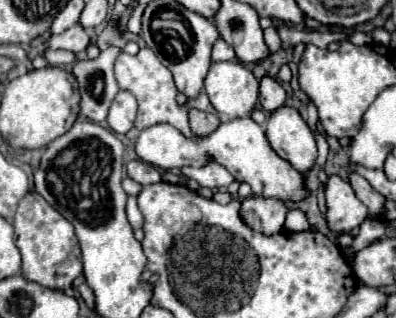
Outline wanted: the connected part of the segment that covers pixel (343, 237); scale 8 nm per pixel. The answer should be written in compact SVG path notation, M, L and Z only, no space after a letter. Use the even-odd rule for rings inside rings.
M340 234L340 236L338 236L338 246L340 246L340 248L342 248L342 252L346 254L348 262L352 262L352 260L354 260L354 254L356 254L356 252L352 250L352 246L350 246L350 244L352 244L352 240L354 240L354 238L352 238L352 234Z

